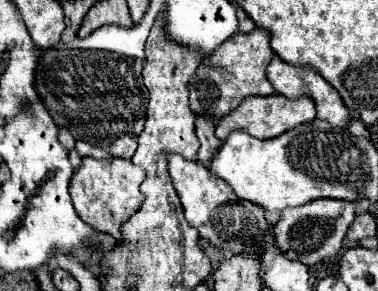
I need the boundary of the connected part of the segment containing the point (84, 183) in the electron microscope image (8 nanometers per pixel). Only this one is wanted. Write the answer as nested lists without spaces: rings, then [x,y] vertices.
[[[85,156],[81,166],[75,170],[69,182],[69,194],[73,198],[75,210],[91,228],[111,234],[117,242],[121,240],[121,222],[125,222],[139,206],[141,206],[141,192],[139,184],[145,178],[143,168],[131,164],[129,158],[105,158],[97,160]]]

